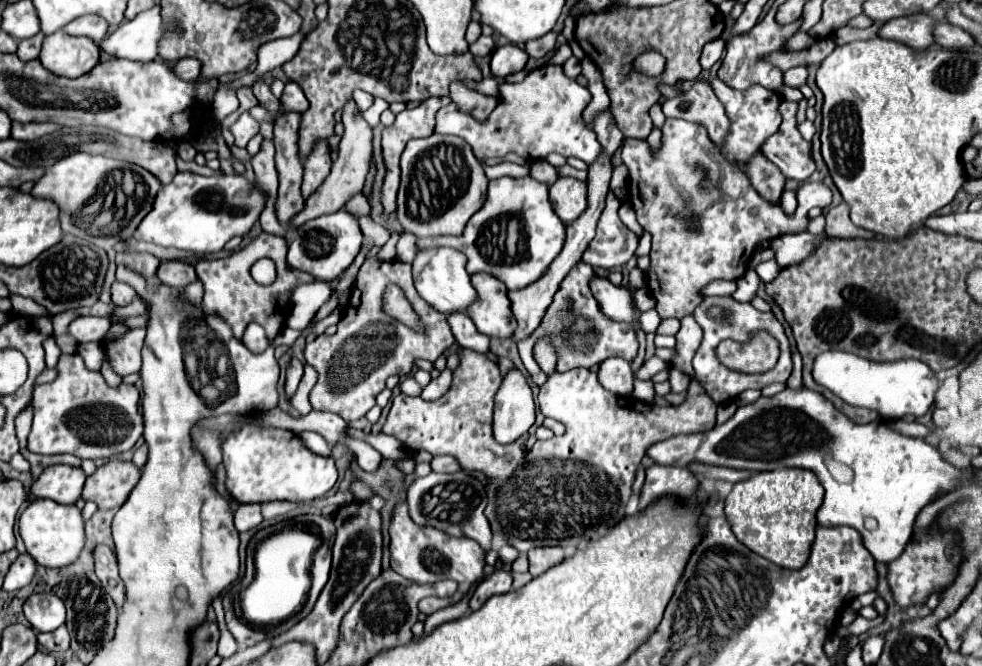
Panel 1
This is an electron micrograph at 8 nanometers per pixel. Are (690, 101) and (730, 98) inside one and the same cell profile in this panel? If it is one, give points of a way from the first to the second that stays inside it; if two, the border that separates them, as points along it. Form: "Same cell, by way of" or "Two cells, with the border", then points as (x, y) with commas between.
Two cells, with the border (706, 78), (716, 97), (724, 105), (727, 116), (731, 121), (731, 127), (725, 143), (720, 147)

